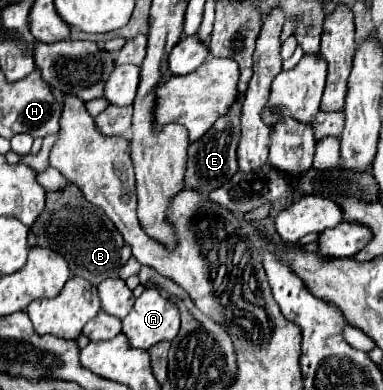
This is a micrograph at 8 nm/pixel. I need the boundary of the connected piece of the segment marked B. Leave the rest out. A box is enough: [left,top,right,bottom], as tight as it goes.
[28,182,132,286]

